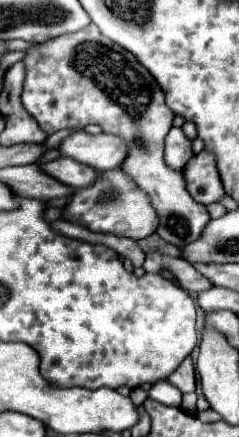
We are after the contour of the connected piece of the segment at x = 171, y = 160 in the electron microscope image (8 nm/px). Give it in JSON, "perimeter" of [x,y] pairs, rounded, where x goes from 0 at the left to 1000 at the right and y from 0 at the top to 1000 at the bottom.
{"perimeter":[[[720,293],[686,320],[686,362],[695,375],[728,389],[762,389],[770,375],[795,366],[795,320],[770,311],[762,293]]]}

